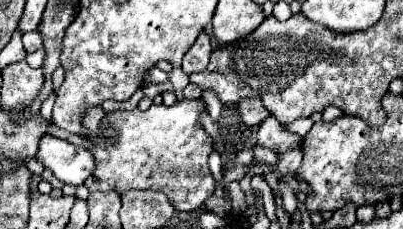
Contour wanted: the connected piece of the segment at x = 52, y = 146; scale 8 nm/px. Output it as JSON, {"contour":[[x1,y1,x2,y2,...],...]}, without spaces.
{"contour":[[45,135,39,143,37,159,55,173,57,179,69,185,83,185,85,179,93,173,95,163,93,163,93,153,75,147,69,141,57,139,53,135]]}

